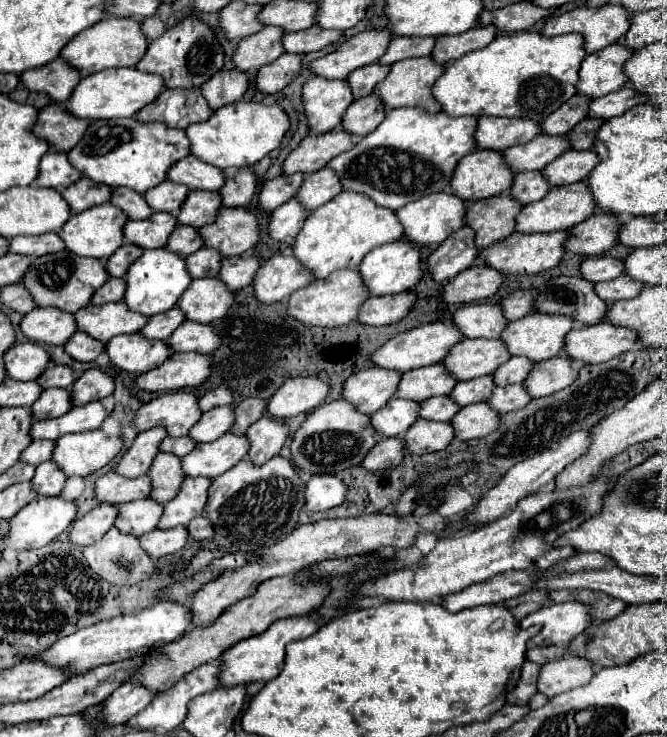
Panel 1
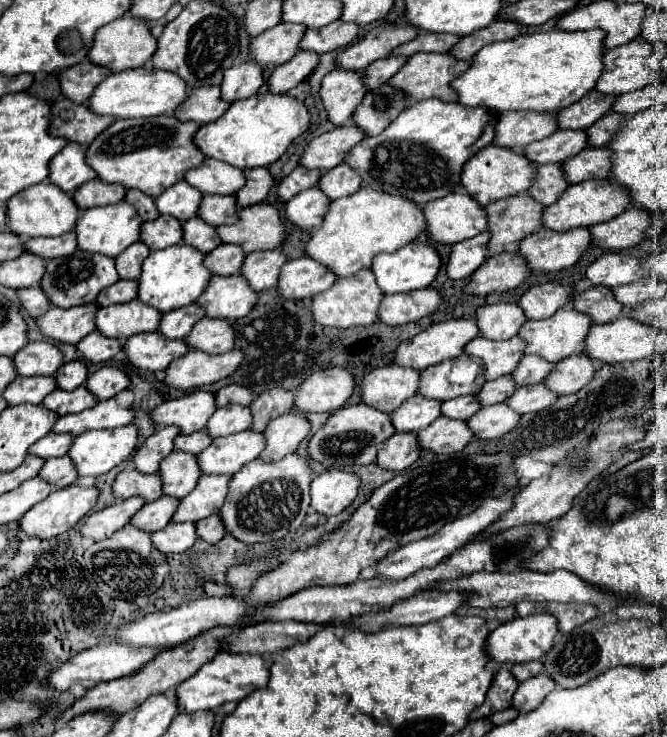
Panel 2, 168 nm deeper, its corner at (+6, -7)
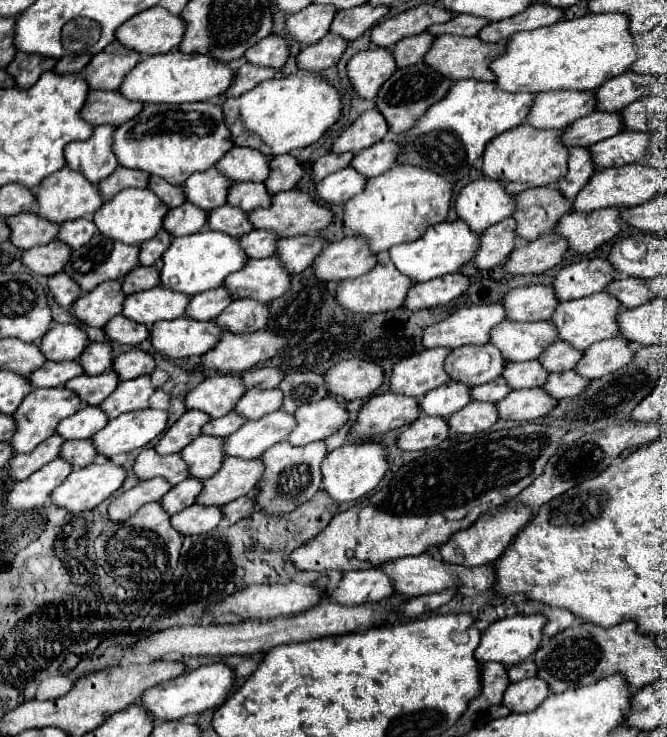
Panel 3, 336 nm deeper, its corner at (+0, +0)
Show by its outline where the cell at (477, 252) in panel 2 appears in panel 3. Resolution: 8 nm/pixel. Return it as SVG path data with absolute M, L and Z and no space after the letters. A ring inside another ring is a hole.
M506 218L494 226L490 226L480 236L480 250L474 256L474 264L478 268L496 268L508 260L512 250L516 248L516 220Z

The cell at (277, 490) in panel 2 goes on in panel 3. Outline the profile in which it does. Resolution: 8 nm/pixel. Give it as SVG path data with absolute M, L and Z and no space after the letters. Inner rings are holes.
M278 442L270 450L266 450L262 456L266 470L264 470L262 480L254 488L256 510L262 510L266 514L284 516L292 512L296 506L300 506L302 502L310 500L322 482L320 464L324 456L326 456L324 442L312 442L306 446L292 446L290 442Z

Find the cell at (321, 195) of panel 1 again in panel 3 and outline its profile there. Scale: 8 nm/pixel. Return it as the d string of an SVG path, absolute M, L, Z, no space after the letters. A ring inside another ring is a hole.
M384 140L384 142L378 142L378 144L358 152L352 160L352 166L360 174L374 178L374 176L382 174L384 170L392 168L396 164L398 154L400 154L400 144L396 144L394 140Z

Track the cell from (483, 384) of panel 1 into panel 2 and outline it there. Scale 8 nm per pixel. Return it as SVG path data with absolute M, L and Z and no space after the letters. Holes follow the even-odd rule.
M504 375L504 377L498 377L494 381L486 381L482 385L482 389L476 393L476 399L482 405L502 403L504 399L508 399L514 393L514 389L516 389L516 385L514 385L512 377L510 375Z

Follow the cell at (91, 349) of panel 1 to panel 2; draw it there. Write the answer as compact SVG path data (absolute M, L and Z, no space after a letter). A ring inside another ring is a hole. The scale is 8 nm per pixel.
M92 331L76 345L76 349L90 363L104 363L112 359L122 349L122 345L118 343L118 339L106 339L98 331Z

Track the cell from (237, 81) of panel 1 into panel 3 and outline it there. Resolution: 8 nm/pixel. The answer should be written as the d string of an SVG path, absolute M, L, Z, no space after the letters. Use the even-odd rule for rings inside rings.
M280 34L266 36L246 52L248 62L256 66L270 66L270 68L282 68L288 56L290 56L290 44Z

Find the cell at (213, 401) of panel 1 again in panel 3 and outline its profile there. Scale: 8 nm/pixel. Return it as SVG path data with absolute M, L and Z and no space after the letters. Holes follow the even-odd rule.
M270 366L270 368L256 368L242 374L246 388L276 388L284 378L284 370Z

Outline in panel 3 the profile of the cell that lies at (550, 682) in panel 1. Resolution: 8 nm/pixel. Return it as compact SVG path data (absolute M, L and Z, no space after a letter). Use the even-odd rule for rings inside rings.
M538 676L526 678L520 682L512 682L506 688L502 704L510 712L532 712L548 696L548 692L550 690L548 690L546 682L540 680Z

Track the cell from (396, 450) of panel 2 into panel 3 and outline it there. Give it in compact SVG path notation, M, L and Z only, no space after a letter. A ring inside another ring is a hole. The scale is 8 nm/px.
M420 416L412 422L398 438L398 446L402 450L424 450L438 446L448 438L448 420L440 416Z

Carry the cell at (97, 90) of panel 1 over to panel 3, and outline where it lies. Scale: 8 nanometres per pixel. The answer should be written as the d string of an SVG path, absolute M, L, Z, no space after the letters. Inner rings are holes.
M174 48L166 54L142 58L140 64L136 64L136 68L132 68L132 72L126 76L124 84L120 86L120 92L128 100L146 104L162 104L162 102L182 104L182 102L212 100L224 94L232 82L234 82L234 68L230 64L212 60L210 56L204 54L184 54L178 48Z

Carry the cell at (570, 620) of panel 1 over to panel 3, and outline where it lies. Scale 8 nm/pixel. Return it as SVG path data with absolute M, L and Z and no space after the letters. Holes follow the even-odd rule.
M510 616L492 622L484 632L474 658L480 662L500 662L512 666L532 656L542 642L542 628L546 618L534 616Z

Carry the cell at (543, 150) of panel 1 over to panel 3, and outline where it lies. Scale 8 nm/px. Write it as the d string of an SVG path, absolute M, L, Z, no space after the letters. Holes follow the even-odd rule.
M594 110L592 114L576 120L572 126L566 128L562 142L572 146L592 146L598 140L612 138L624 130L624 124L620 124L620 112L610 114L602 110Z

